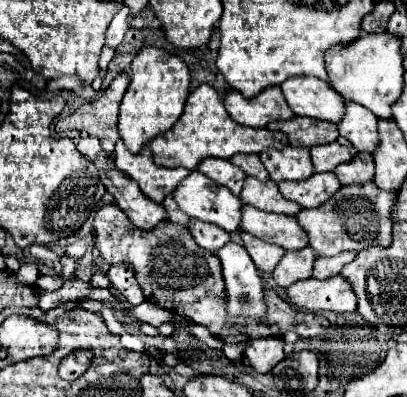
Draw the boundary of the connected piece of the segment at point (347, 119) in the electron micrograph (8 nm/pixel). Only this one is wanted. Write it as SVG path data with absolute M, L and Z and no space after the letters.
M346 102L344 122L340 122L338 130L358 154L374 154L380 144L378 118L368 108L356 106L356 102Z

